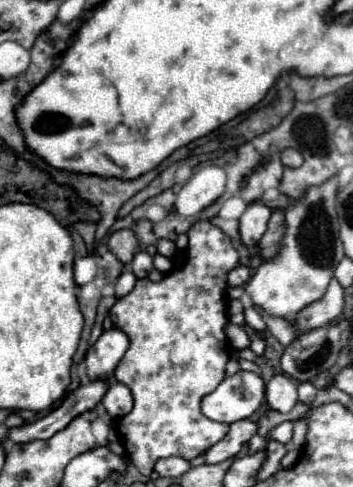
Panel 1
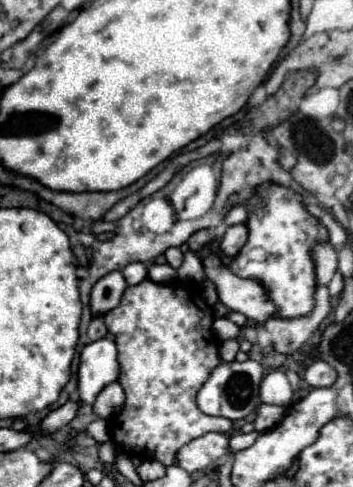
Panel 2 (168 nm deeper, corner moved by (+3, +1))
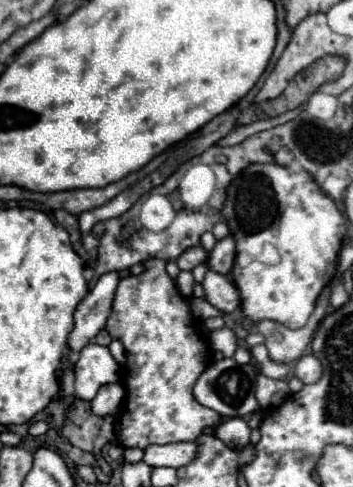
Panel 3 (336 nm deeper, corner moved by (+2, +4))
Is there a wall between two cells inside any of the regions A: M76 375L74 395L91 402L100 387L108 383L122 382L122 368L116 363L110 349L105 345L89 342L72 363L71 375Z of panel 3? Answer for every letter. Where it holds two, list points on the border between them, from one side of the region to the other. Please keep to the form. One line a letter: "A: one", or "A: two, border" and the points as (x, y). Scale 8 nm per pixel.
A: one

